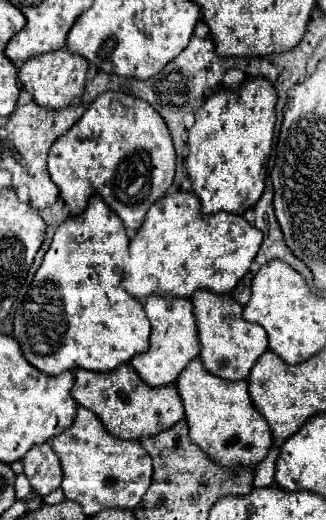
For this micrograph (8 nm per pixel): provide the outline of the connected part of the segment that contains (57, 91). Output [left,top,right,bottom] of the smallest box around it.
[19,49,89,109]

